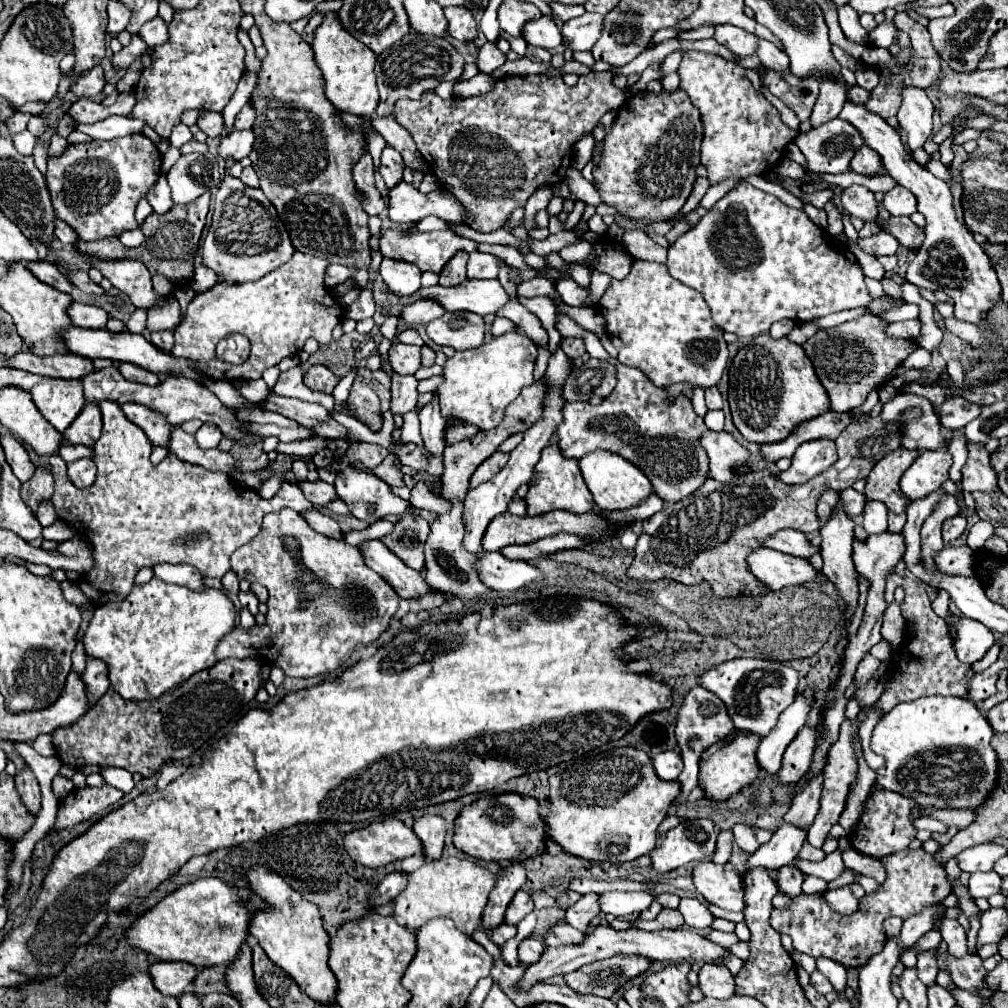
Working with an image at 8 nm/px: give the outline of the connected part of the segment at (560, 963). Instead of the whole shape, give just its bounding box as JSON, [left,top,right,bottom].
[520,923,728,989]

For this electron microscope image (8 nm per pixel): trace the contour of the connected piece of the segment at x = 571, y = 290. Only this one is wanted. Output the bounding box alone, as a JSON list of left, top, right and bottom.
[554,277,588,305]

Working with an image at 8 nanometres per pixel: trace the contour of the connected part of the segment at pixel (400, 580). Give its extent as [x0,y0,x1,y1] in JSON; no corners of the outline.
[358,539,432,599]

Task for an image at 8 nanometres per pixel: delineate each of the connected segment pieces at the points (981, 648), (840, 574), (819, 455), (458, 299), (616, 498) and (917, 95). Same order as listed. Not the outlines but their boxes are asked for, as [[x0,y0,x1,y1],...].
[[950,615,994,665],[820,505,858,617],[774,439,836,485],[416,279,510,315],[578,451,652,511],[898,85,934,149]]

